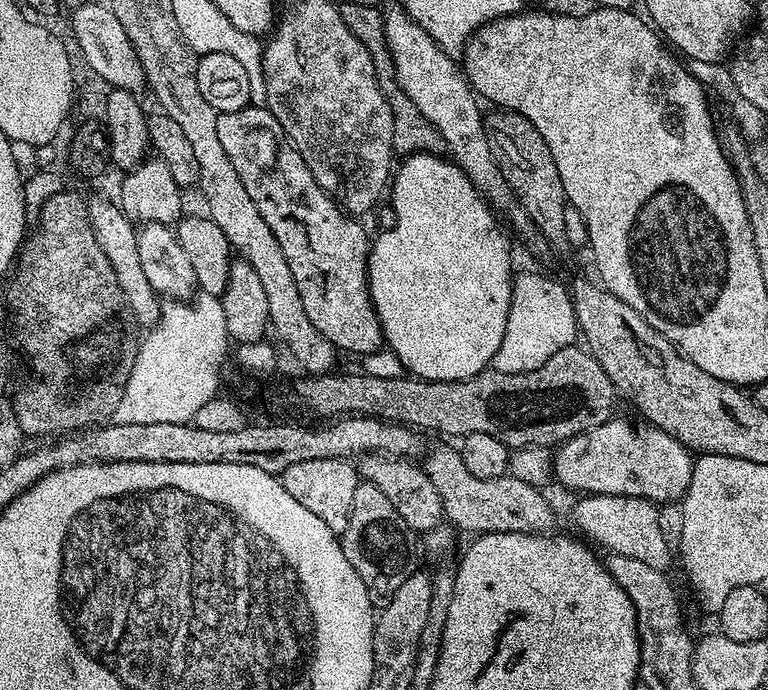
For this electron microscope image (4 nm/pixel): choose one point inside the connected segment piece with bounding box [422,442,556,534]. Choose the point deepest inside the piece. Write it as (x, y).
(507, 504)

